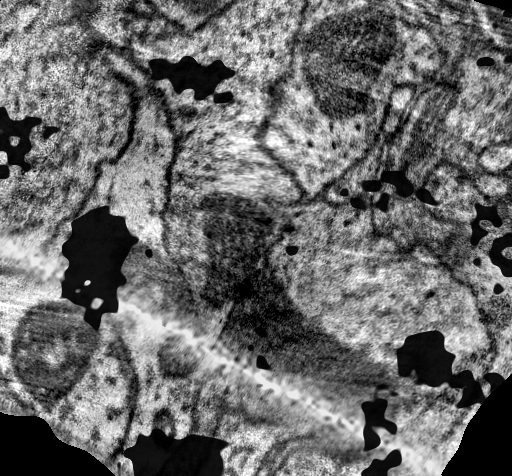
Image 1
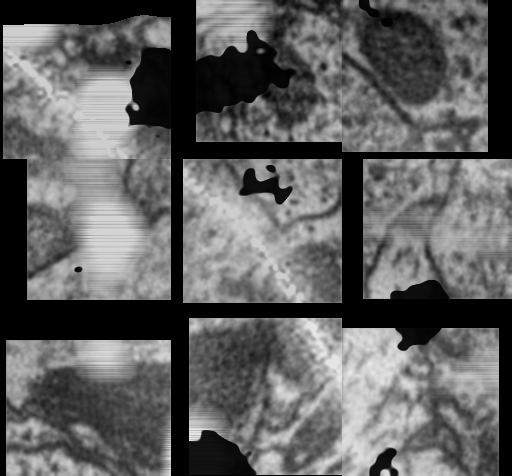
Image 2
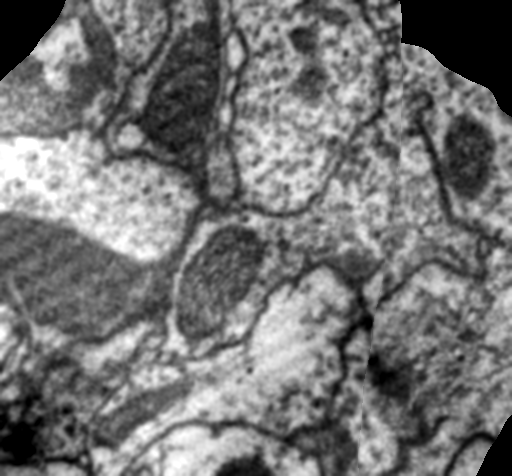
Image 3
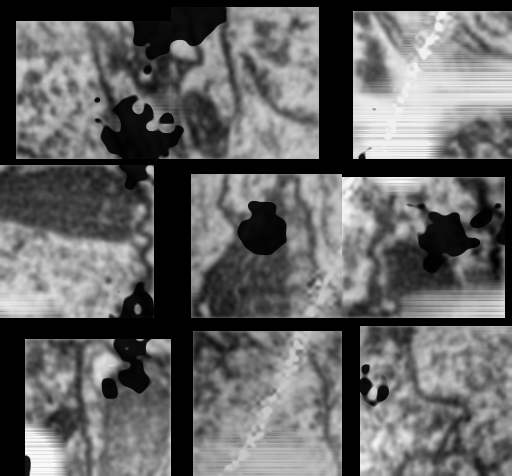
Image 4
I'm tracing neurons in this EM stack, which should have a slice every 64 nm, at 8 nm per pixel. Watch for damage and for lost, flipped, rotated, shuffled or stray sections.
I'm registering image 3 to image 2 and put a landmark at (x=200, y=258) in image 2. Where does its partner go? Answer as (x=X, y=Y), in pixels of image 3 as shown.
(x=167, y=211)

